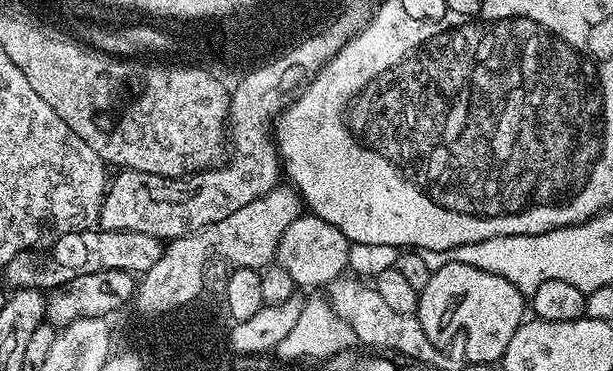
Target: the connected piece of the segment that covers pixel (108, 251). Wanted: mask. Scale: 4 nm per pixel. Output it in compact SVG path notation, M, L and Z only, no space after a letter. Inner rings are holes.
M97 227L83 232L66 230L61 239L56 257L50 261L53 269L45 279L54 286L66 286L80 278L80 274L96 274L104 270L124 270L135 274L145 274L160 262L163 241L139 232L103 232Z

